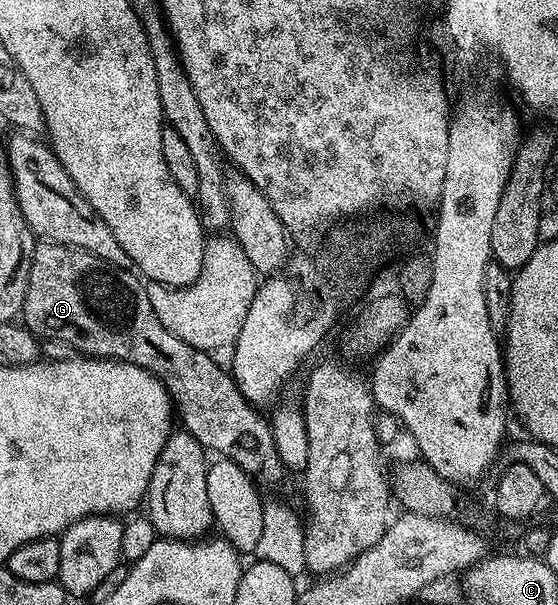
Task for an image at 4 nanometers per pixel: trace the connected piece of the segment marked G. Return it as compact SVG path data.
M41 242L34 247L31 258L31 274L27 282L23 324L34 336L45 340L67 342L74 353L89 358L121 360L145 368L158 376L175 405L176 415L183 423L184 431L190 432L210 453L226 460L233 460L254 480L265 484L277 484L287 472L273 441L270 421L260 416L258 409L239 390L228 371L225 372L212 360L208 351L197 349L176 337L159 322L151 306L146 285L128 268L117 268L82 248L66 244Z

